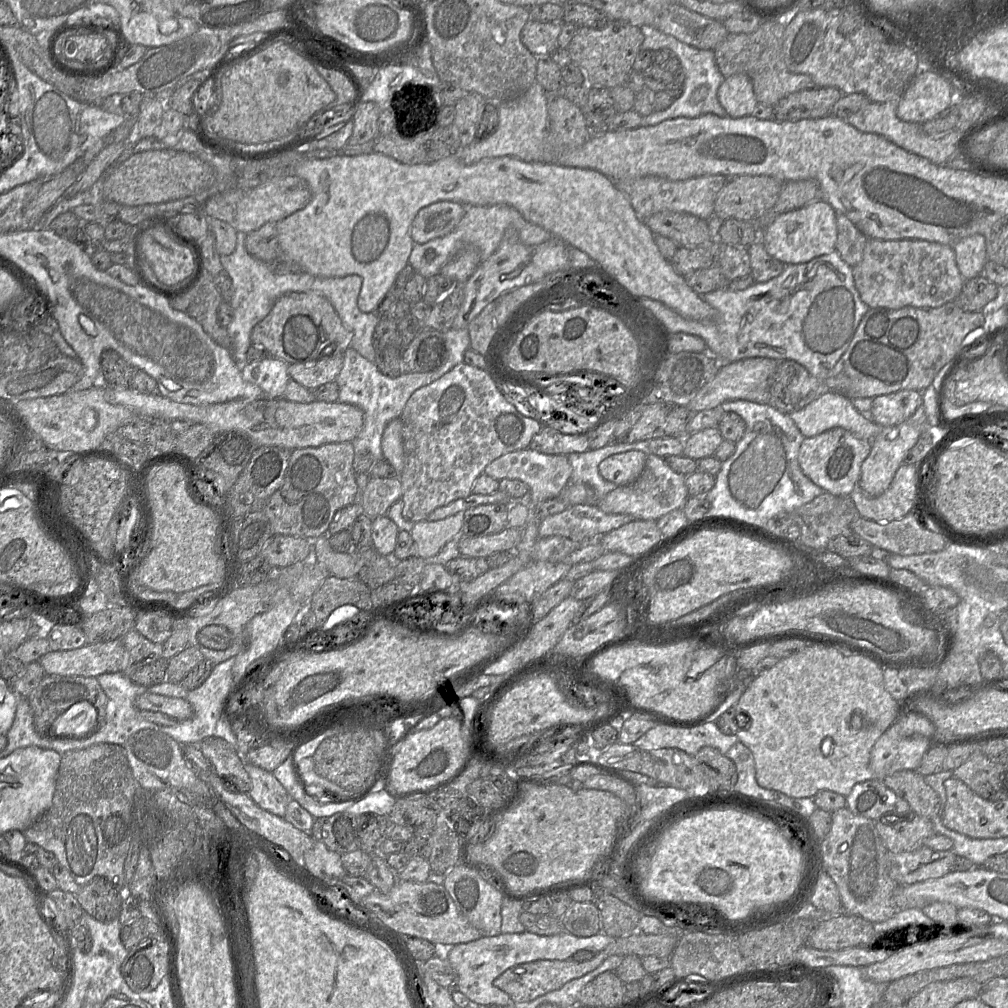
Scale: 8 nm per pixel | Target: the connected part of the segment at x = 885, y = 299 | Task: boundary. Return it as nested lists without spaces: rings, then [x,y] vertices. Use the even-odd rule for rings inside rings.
[[[868,239],[853,277],[860,299],[869,308],[888,309],[940,307],[956,301],[965,282],[952,246],[913,239]]]

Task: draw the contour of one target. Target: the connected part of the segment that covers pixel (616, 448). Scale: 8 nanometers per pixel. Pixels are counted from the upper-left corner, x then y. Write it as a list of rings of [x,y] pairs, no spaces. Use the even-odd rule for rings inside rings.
[[[649,440],[637,441],[633,443],[612,442],[596,450],[588,450],[581,453],[571,453],[567,455],[572,467],[570,483],[583,483],[590,485],[596,493],[596,505],[609,492],[616,489],[618,485],[604,479],[599,472],[599,464],[605,458],[630,450],[644,452],[647,456]]]

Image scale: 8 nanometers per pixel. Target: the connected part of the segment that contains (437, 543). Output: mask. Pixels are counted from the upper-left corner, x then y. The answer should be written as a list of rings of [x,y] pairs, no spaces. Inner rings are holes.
[[[464,512],[442,520],[422,520],[414,523],[411,536],[414,541],[414,554],[426,561],[432,560],[457,534],[463,526]]]

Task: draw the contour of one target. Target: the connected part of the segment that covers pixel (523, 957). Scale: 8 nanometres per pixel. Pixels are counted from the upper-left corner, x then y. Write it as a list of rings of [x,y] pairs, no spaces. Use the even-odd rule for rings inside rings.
[[[525,930],[522,933],[501,933],[497,936],[483,936],[477,940],[453,945],[447,959],[455,969],[458,982],[456,989],[478,1005],[506,1006],[511,1002],[509,995],[494,986],[494,980],[507,969],[536,960],[566,960],[579,950],[598,953],[615,938],[603,933],[590,937],[579,937],[566,931],[544,936]]]

